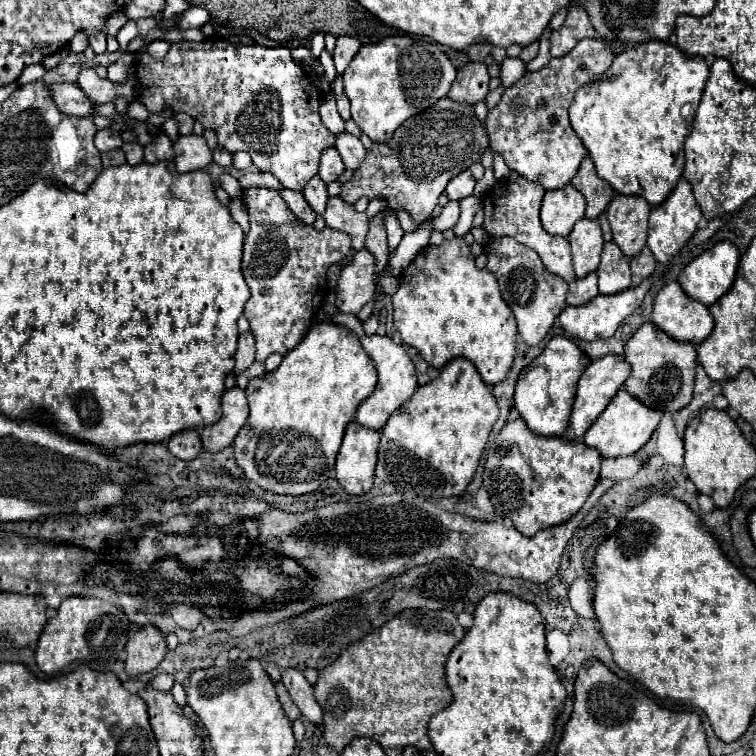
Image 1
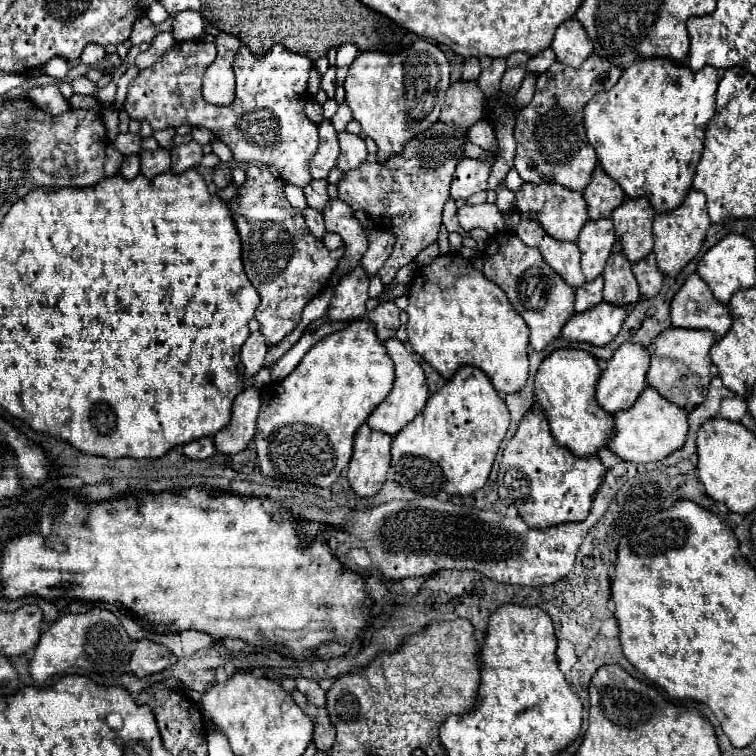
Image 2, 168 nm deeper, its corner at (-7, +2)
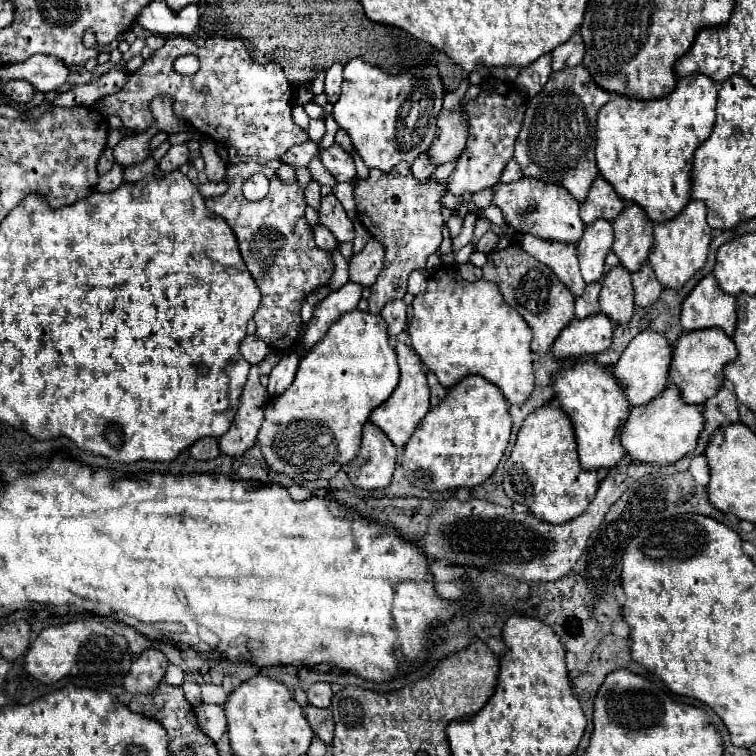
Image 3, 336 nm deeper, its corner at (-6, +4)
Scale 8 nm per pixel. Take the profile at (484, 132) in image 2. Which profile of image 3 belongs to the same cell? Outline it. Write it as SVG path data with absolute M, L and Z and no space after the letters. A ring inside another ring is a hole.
M456 158L456 160L452 160L452 162L446 162L446 164L442 164L442 166L438 166L438 168L436 168L436 172L432 174L432 178L434 178L434 180L438 180L438 182L446 182L446 178L452 174L452 170L454 170L456 162L458 162L458 158Z

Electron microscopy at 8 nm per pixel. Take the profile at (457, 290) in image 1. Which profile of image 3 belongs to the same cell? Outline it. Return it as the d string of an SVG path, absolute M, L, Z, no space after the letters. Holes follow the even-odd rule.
M442 264L430 276L426 290L414 296L412 308L414 308L414 318L408 328L412 348L420 356L420 360L426 364L426 368L438 376L444 388L454 386L464 376L480 374L488 382L496 384L510 404L522 404L524 400L530 398L534 390L532 352L530 352L532 332L528 324L522 320L522 316L518 316L516 308L510 308L510 304L504 302L494 282L488 282L488 280L466 282L458 274L454 264Z

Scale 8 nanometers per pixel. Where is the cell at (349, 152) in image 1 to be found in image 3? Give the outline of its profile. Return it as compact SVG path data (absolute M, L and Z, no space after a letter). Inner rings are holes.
M334 144L326 150L322 150L320 160L324 168L338 180L338 182L350 182L356 178L356 166L352 160L352 154L346 152L340 144Z

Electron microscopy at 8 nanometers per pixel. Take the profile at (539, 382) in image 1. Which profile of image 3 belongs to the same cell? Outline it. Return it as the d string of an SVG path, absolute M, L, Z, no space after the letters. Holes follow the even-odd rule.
M588 360L574 364L568 370L556 372L552 386L556 392L556 400L560 402L562 410L568 414L574 426L574 438L582 468L600 470L616 466L626 454L620 444L620 430L622 430L622 420L626 420L630 410L616 378L596 362Z

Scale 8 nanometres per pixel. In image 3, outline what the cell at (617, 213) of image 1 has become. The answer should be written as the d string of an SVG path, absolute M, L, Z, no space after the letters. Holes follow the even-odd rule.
M628 204L614 226L614 254L620 258L620 264L634 272L638 270L652 250L652 220L638 204Z

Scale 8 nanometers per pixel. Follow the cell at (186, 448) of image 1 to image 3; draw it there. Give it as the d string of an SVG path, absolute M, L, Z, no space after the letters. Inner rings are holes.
M202 438L190 446L190 456L196 460L212 460L220 454L216 438Z

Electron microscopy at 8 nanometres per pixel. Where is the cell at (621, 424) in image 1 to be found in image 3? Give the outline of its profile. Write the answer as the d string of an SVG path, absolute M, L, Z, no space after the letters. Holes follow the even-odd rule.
M674 384L666 386L662 394L644 406L630 408L630 414L622 428L622 446L634 462L672 464L696 448L700 430L704 428L704 416L700 406L690 406L680 400Z

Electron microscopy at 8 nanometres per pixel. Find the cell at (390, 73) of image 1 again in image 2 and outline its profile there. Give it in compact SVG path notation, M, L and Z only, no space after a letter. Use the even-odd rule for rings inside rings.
M417 40L403 54L359 52L345 78L345 102L365 136L377 144L377 162L403 152L405 144L429 130L437 120L449 88L449 64L445 54L427 40Z

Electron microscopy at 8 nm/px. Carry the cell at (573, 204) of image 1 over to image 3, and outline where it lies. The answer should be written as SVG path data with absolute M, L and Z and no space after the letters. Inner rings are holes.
M520 178L512 184L496 184L494 186L496 196L494 204L504 212L504 218L508 224L514 226L518 232L530 232L544 240L556 240L556 242L572 242L576 244L582 238L584 224L580 218L580 206L566 188L558 184L544 184L536 178Z

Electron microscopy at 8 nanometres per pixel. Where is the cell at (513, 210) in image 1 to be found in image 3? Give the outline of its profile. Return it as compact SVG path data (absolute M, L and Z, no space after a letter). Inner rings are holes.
M522 234L522 248L532 254L542 264L550 266L552 272L570 288L574 296L580 296L584 292L584 280L578 268L576 258L576 244L566 242L550 242L542 240L538 236Z

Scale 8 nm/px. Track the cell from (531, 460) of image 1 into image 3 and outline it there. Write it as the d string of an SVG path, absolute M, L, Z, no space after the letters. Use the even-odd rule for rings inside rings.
M544 404L534 410L518 430L514 450L504 462L502 486L512 502L528 506L528 512L550 524L564 524L580 516L594 500L598 490L598 472L582 470L576 454L574 430L556 404ZM560 416L560 418L554 418Z

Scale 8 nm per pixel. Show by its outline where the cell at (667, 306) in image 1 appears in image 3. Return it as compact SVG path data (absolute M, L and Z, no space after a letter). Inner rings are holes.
M708 274L682 302L680 324L686 332L722 328L728 336L732 336L736 326L736 298L724 294L718 288L714 276Z

